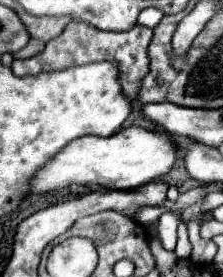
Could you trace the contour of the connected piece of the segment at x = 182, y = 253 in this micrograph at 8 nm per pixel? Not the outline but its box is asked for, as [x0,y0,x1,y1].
[175,221,191,259]

